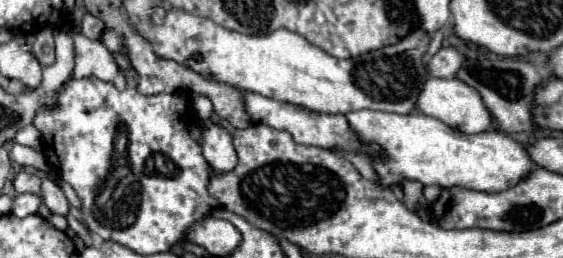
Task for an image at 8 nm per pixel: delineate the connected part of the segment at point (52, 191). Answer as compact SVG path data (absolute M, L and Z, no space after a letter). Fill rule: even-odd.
M27 168L29 172L37 174L41 180L43 180L43 204L47 204L47 208L53 212L53 214L61 214L61 216L67 216L69 214L69 202L65 198L65 194L59 190L57 184L53 184L43 172L35 170L35 168Z

